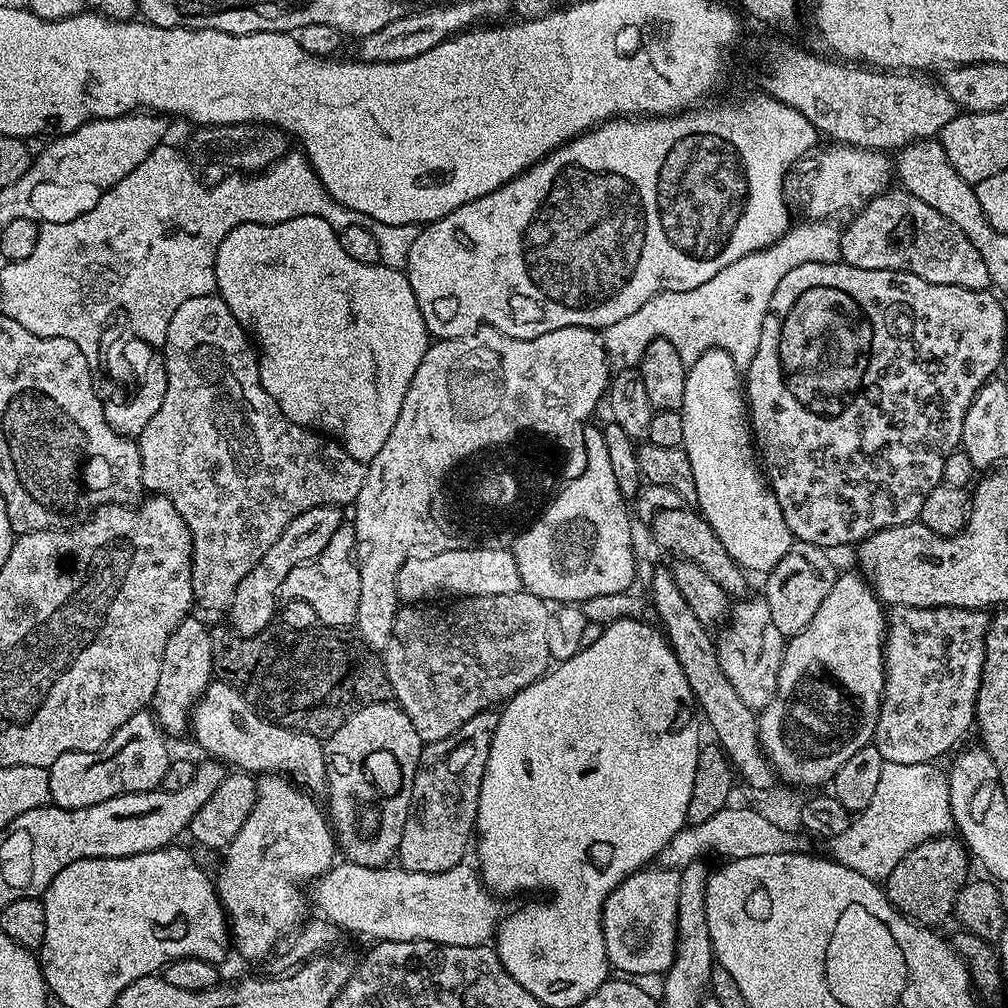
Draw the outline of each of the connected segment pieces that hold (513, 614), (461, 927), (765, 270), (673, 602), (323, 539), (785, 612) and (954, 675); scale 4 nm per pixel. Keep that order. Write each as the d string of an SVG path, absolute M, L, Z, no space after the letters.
M521 590L519 592L511 592L510 594L494 594L493 596L466 596L453 599L449 603L452 604L449 608L436 609L432 604L435 603L428 602L423 604L416 602L411 606L401 607L396 614L396 621L392 627L392 637L388 647L383 649L382 652L384 669L390 678L390 686L392 687L395 703L404 711L406 718L410 718L418 738L424 744L433 744L450 734L454 734L465 722L470 718L474 718L474 714L482 714L511 700L523 688L529 688L531 684L547 676L550 671L550 665L553 663L553 658L550 654L549 637L550 618L552 617L550 604L549 601L544 600L541 596L535 596L533 592Z
M344 860L341 862L335 863L332 868L324 872L323 875L317 877L316 880L313 881L312 887L314 887L314 890L313 892L310 892L310 898L311 901L313 898L317 906L323 911L321 913L343 931L346 929L358 934L364 934L372 938L371 940L375 941L428 941L436 944L466 947L485 945L486 943L489 943L495 935L495 929L499 923L499 920L501 919L502 911L500 912L497 904L494 902L494 899L496 899L495 895L485 887L483 884L483 879L479 875L479 871L473 865L470 867L467 865L468 863L461 862L448 871L426 874L425 872L406 871L398 866L395 866L396 868L392 868L393 866L381 866L374 868L362 866L357 861Z
M831 221L803 222L798 228L793 227L783 234L769 248L754 254L746 255L738 261L720 270L709 282L702 282L694 290L685 292L659 292L657 296L650 298L634 314L626 314L622 322L614 322L609 328L603 329L602 339L604 351L607 352L609 361L616 366L636 366L644 359L644 353L653 347L654 342L661 336L661 341L667 342L675 348L685 365L691 366L695 360L712 348L720 348L723 352L729 352L733 360L747 362L754 358L758 350L758 342L762 338L762 322L766 318L766 310L770 306L770 298L774 298L774 290L778 290L782 278L794 270L796 266L806 262L822 262L834 264L840 260L841 254L841 229L835 227Z
M660 568L657 570L656 573L653 574L652 596L650 595L651 607L652 608L656 607L656 612L661 620L661 622L659 621L659 623L662 625L663 631L665 632L668 645L672 648L672 651L675 653L676 657L678 658L678 662L682 666L682 674L686 674L686 678L690 682L690 686L692 687L692 695L695 696L698 701L698 708L699 711L702 713L703 719L706 721L706 724L707 724L706 719L708 719L708 724L710 727L712 727L713 734L717 736L717 737L716 736L713 737L715 737L715 739L718 741L720 747L723 748L725 752L727 752L728 758L732 762L733 769L735 769L735 771L739 773L739 775L740 772L742 775L744 775L744 780L746 783L749 784L748 786L749 789L753 790L758 788L767 788L769 787L769 785L773 783L772 778L774 779L774 776L773 773L770 771L770 761L766 755L765 749L762 747L762 738L760 742L760 732L758 729L756 729L756 718L758 718L757 713L748 708L748 703L742 702L742 700L738 698L738 694L735 693L734 687L732 687L732 685L730 684L730 679L726 678L726 674L723 673L722 666L720 665L719 657L716 656L717 647L715 641L713 640L712 642L711 636L708 634L707 630L704 629L707 628L705 621L700 620L698 618L698 614L694 614L694 610L690 610L690 602L688 601L688 596L686 595L686 592L683 592L683 590L680 589L681 581L677 579L677 577L673 575L673 573L669 571L669 569L668 572L666 569Z
M330 504L318 506L314 510L306 510L298 514L298 518L294 518L294 522L290 522L286 530L282 530L278 542L274 542L274 546L270 546L270 550L262 554L260 561L255 564L250 574L246 574L246 578L242 578L236 593L232 596L232 603L226 609L226 617L228 616L229 620L227 623L235 631L242 636L253 636L277 619L276 599L278 601L281 599L286 574L290 574L294 566L302 566L317 560L322 550L330 546L330 538L334 538L334 534L346 520L346 516L340 512L343 511L339 507Z
M793 543L785 556L767 573L762 596L768 600L774 625L778 626L786 638L796 636L818 614L822 598L832 589L832 581L838 569L832 565L829 549L813 544Z
M903 606L891 613L886 624L886 639L884 641L884 695L878 709L874 723L876 733L874 746L884 755L885 761L890 764L932 764L936 762L943 752L948 752L964 736L968 724L964 719L969 719L970 709L976 702L976 692L979 690L980 675L983 672L984 640L988 636L990 616L987 611L979 608L906 608Z

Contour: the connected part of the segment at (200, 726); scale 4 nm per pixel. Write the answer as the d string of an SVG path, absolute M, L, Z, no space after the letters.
M227 682L209 684L207 692L196 703L196 711L190 720L193 731L196 730L196 740L208 751L206 753L228 766L235 766L249 774L291 774L293 777L301 776L308 784L325 783L326 748L321 737L269 722Z

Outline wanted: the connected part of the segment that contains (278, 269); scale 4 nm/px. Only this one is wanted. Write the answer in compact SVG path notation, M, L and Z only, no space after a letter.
M299 216L281 224L240 224L234 230L230 230L230 234L226 234L226 238L218 246L216 287L218 295L224 299L226 306L230 306L234 318L238 318L240 325L250 333L258 349L262 386L266 394L270 394L270 398L278 402L282 414L286 414L290 422L300 424L303 428L323 429L325 433L331 434L344 445L344 449L354 459L361 462L373 460L378 450L386 446L386 438L390 438L390 430L394 430L394 422L398 422L398 414L402 410L406 390L430 343L428 328L424 325L424 319L418 310L418 302L414 298L414 290L410 286L407 275L395 268L387 268L382 263L354 262L354 258L350 258L350 254L342 250L339 231L333 224L326 222L326 218Z

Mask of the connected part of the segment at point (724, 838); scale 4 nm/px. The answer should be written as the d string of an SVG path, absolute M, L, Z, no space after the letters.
M729 806L718 810L714 818L706 818L701 824L688 824L681 828L674 839L664 847L662 864L665 868L683 870L690 864L703 861L703 856L724 856L728 860L754 858L762 854L782 854L783 852L798 852L805 846L800 836L787 832L787 827L762 818L751 806L735 808Z

